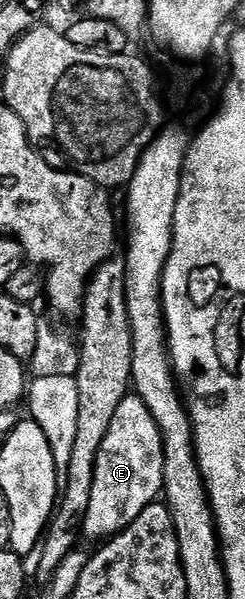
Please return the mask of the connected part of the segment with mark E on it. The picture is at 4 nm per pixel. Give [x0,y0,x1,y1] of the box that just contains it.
[83,394,162,542]

